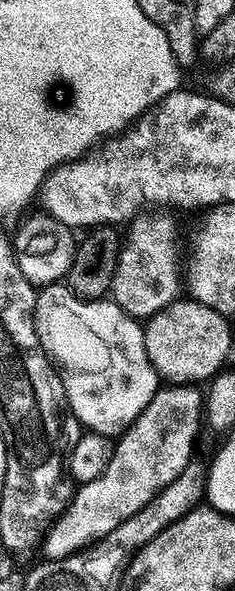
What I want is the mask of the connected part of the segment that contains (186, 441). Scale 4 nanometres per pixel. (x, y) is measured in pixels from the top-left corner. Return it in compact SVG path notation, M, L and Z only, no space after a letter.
M165 384L162 387L156 389L155 394L152 399L149 400L149 403L145 410L141 412L139 418L128 428L125 432L114 442L115 450L113 451L113 455L109 459L109 467L105 467L103 471L101 471L101 475L97 477L97 479L93 479L92 482L85 482L80 484L78 488L76 488L74 496L72 496L71 501L68 503L67 508L64 510L62 514L54 522L52 522L50 528L47 529L45 536L41 541L41 548L43 547L43 553L48 557L46 560L51 563L58 563L65 560L67 557L71 557L75 554L78 554L80 551L86 550L88 547L94 546L96 542L98 542L105 535L109 535L113 532L117 527L121 527L126 521L129 519L133 519L133 515L137 515L137 511L141 511L146 507L147 504L150 503L154 497L158 497L161 491L165 491L165 487L169 487L169 483L173 483L175 480L182 475L185 471L185 467L189 464L192 464L193 457L191 457L191 452L195 449L195 436L199 433L199 427L201 431L201 418L204 416L204 398L205 393L201 388L198 389L195 385L167 385Z

